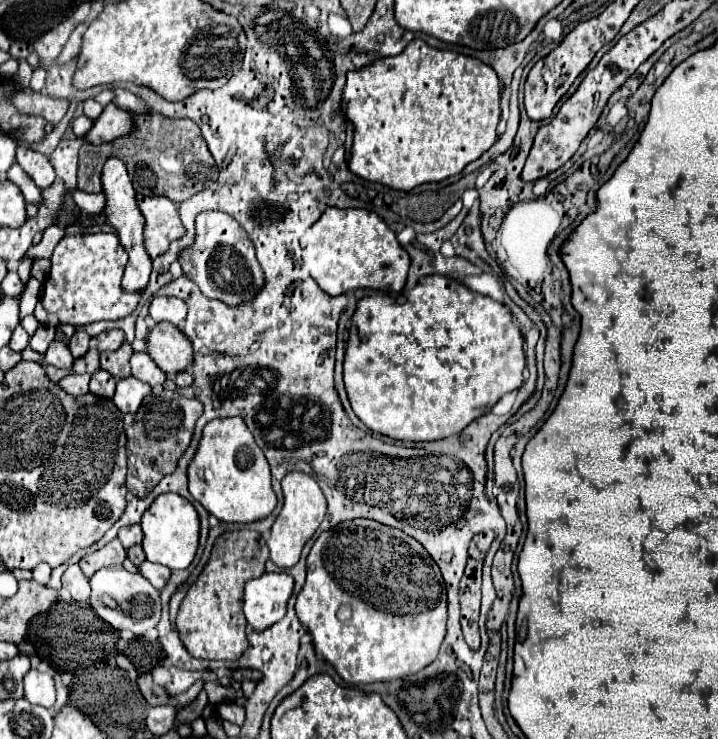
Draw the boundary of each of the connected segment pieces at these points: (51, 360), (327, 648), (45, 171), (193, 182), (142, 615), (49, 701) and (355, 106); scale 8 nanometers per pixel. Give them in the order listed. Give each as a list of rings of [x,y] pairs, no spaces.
[[[55,339],[49,345],[49,349],[45,351],[45,363],[47,365],[53,365],[57,369],[69,369],[73,365],[73,355],[71,355],[67,343]]]
[[[353,519],[323,531],[315,541],[307,557],[307,581],[297,595],[295,611],[299,621],[309,627],[317,655],[329,661],[343,681],[361,685],[413,675],[437,659],[445,639],[447,593],[437,563],[419,541],[379,521]]]
[[[17,147],[17,163],[21,165],[21,169],[33,179],[33,183],[39,189],[47,189],[53,181],[55,181],[55,171],[49,163],[49,157],[27,149],[27,147]]]
[[[159,113],[137,115],[137,131],[113,143],[99,145],[97,149],[83,149],[81,145],[77,173],[77,187],[81,191],[101,191],[101,167],[109,157],[121,159],[129,171],[143,169],[143,177],[133,177],[133,181],[143,181],[143,187],[151,189],[151,197],[165,195],[175,203],[191,199],[191,195],[211,187],[211,183],[215,183],[219,177],[219,169],[209,153],[209,147],[205,145],[199,127],[189,119],[169,119]]]
[[[111,565],[111,567],[99,569],[91,577],[91,607],[111,627],[119,631],[127,629],[135,635],[145,635],[145,631],[155,627],[161,619],[159,591],[143,575],[125,571],[123,565]]]
[[[29,669],[29,673],[25,675],[25,699],[33,705],[51,709],[55,703],[53,675],[39,669]]]
[[[415,39],[407,45],[407,49],[401,55],[379,59],[371,67],[349,73],[347,75],[347,85],[345,85],[345,91],[343,91],[343,111],[345,111],[345,117],[353,123],[353,139],[349,143],[349,169],[355,175],[359,175],[361,179],[377,181],[377,183],[383,183],[383,185],[393,187],[393,189],[409,191],[417,185],[431,183],[431,181],[441,181],[441,179],[447,179],[451,175],[461,173],[467,163],[479,159],[497,141],[495,127],[497,127],[499,115],[501,115],[501,109],[499,109],[499,79],[497,79],[497,73],[489,65],[485,65],[485,63],[473,59],[473,57],[465,57],[465,55],[455,53],[455,51],[433,49],[425,41]]]

